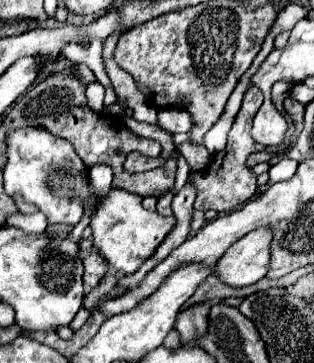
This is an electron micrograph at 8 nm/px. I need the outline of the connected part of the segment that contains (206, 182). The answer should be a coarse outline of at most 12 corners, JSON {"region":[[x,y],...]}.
{"region":[[245,92],[229,142],[195,172],[195,210],[231,212],[257,190],[247,168],[253,152],[277,150],[251,140],[251,120],[263,102]]}

